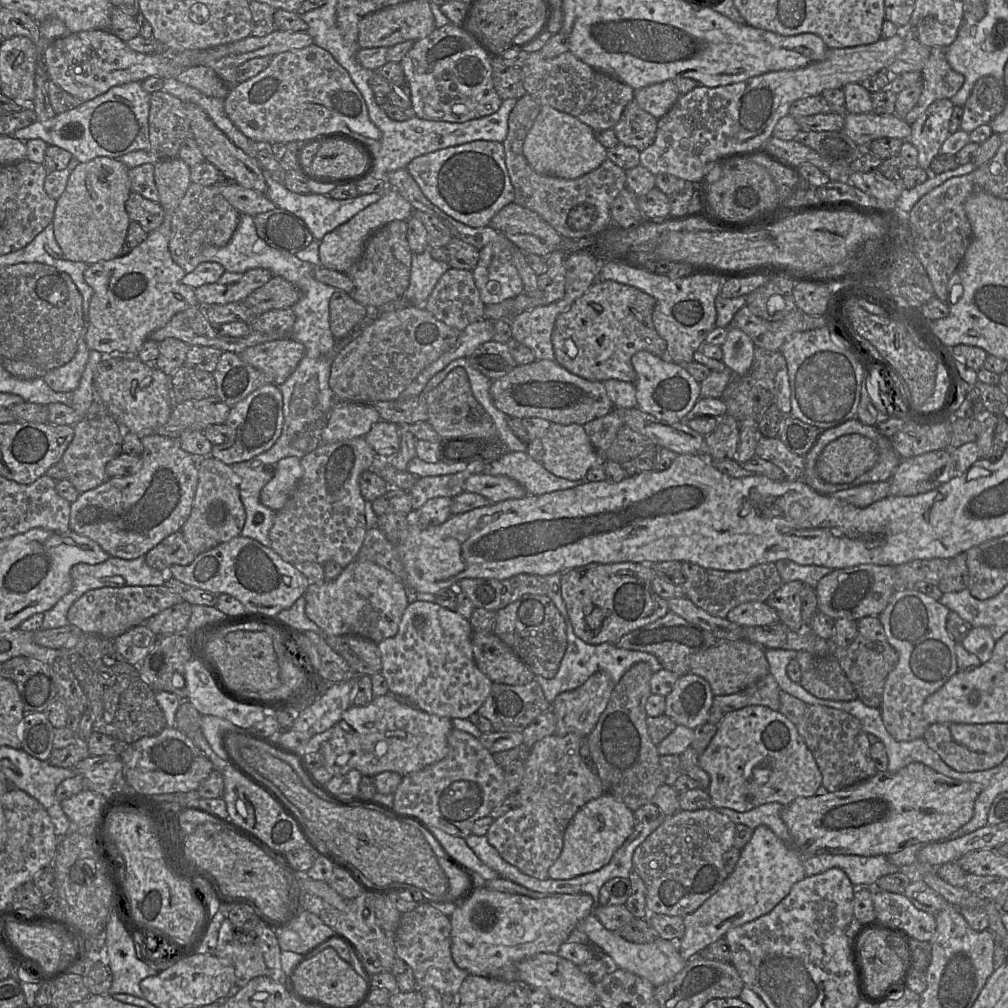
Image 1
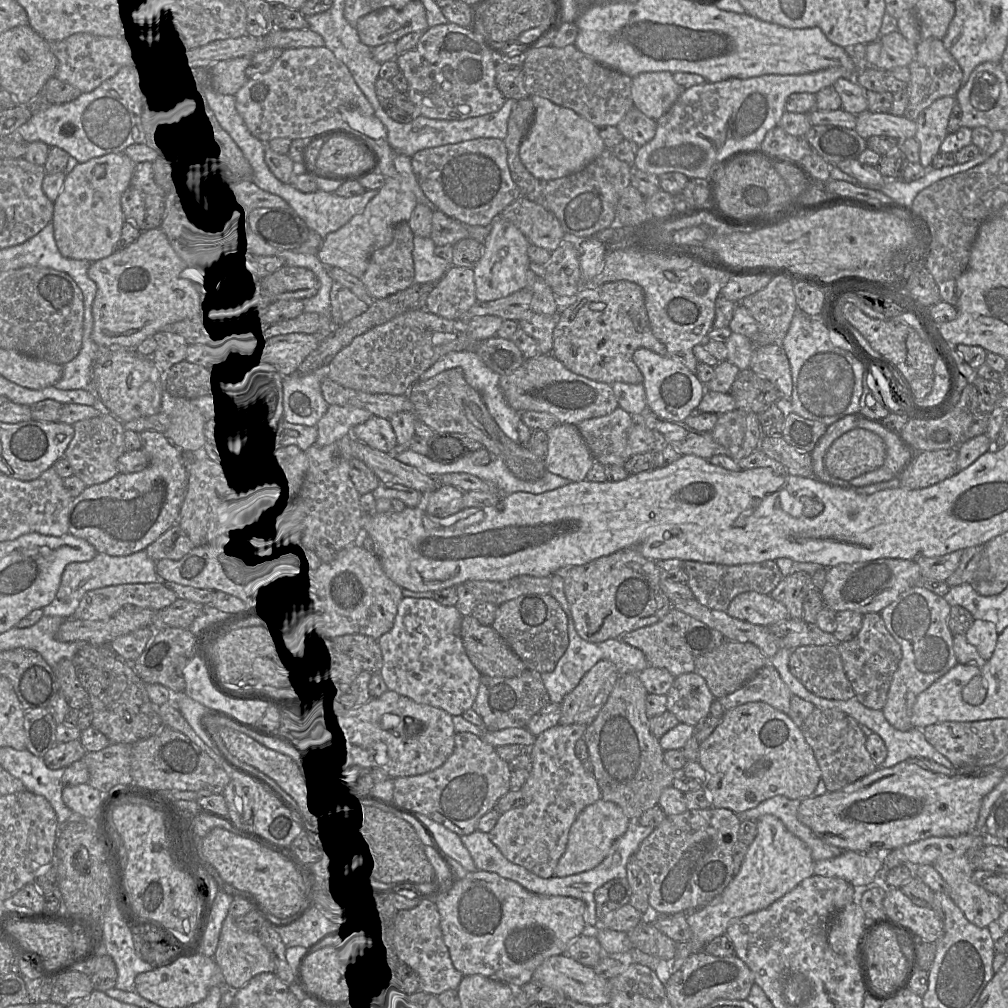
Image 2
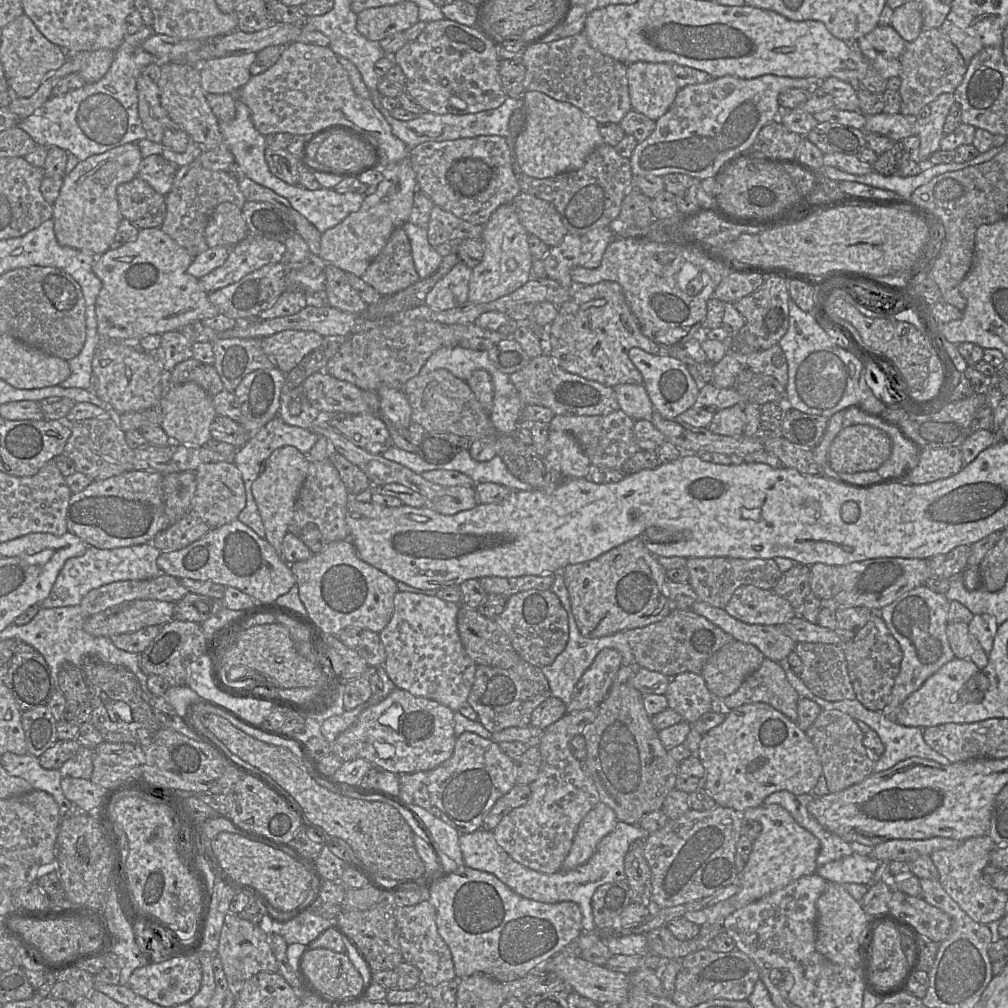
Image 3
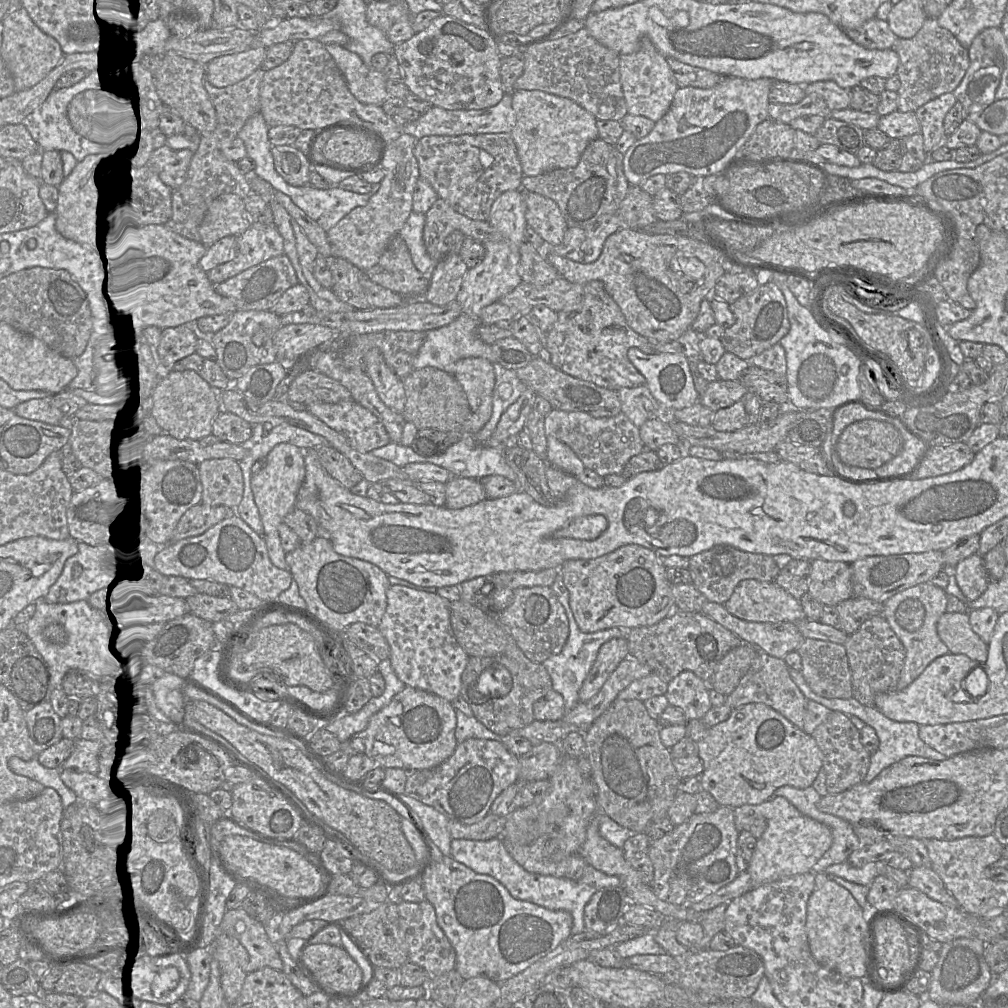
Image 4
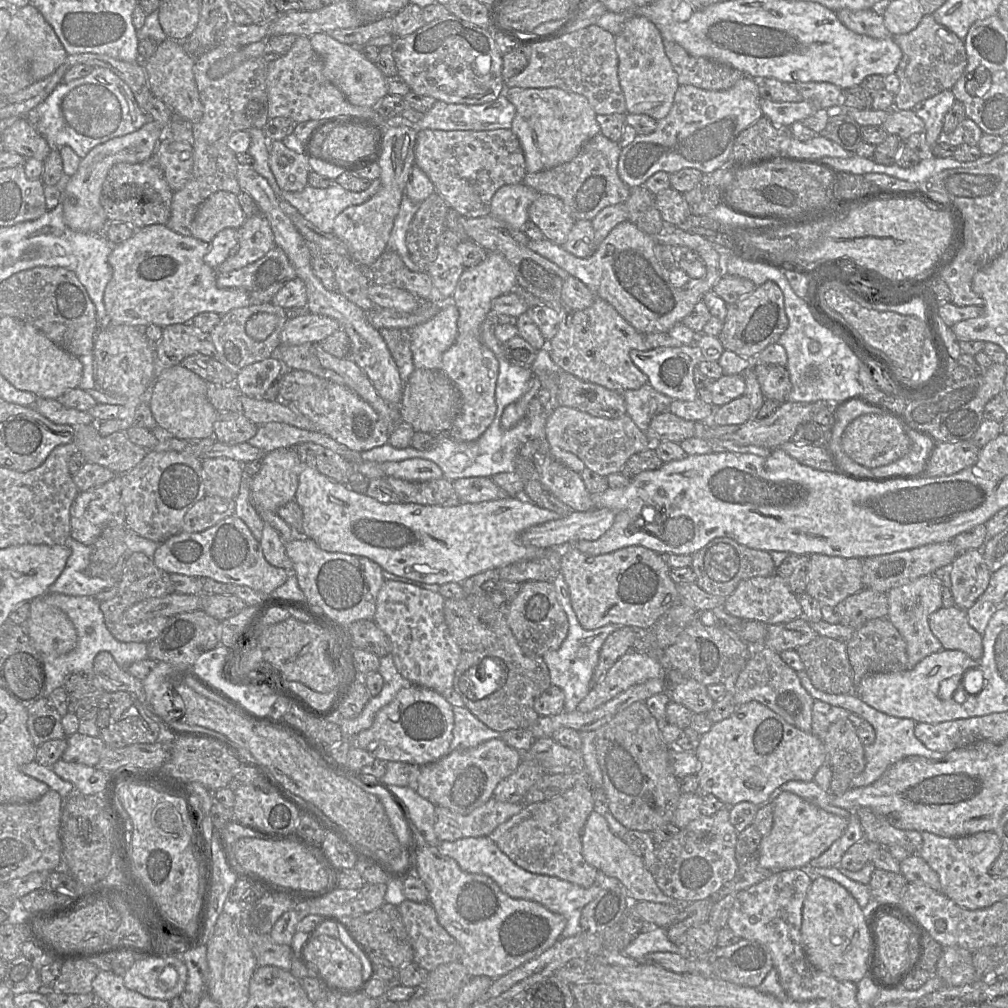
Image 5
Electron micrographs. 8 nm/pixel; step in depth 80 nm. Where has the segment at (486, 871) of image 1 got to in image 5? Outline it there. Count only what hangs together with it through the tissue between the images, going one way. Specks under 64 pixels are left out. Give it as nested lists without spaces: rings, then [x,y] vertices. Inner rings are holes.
[[[389,786],[406,806],[410,821],[419,829],[427,844],[439,847],[440,840],[434,832],[435,805],[409,786]]]

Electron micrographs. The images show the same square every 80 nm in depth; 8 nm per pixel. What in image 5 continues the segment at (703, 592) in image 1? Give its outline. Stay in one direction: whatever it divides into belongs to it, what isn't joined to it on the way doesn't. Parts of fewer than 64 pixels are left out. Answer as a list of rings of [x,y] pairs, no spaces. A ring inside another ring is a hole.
[[[721,537],[709,542],[692,555],[692,570],[696,574],[696,584],[705,592],[727,598],[746,579],[775,574],[776,567],[769,552],[748,548],[731,538]]]

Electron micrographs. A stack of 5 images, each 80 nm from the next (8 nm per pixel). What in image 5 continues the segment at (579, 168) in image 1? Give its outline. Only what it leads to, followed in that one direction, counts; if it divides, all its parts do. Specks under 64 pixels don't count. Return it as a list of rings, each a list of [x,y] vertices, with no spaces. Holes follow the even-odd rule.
[[[512,87],[506,89],[506,95],[516,108],[511,130],[524,151],[527,173],[537,173],[571,161],[589,140],[601,133],[597,113],[581,94],[556,87]]]

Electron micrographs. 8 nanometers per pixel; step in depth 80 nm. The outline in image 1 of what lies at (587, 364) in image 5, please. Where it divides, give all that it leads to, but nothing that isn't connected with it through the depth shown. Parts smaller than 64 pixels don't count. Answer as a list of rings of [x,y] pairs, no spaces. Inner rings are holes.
[[[613,280],[596,281],[567,311],[558,315],[552,332],[555,361],[571,373],[590,381],[617,379],[634,383],[637,374],[632,357],[638,351],[646,351],[643,345],[658,345],[667,352],[667,343],[653,324],[654,306],[655,298],[636,287]]]

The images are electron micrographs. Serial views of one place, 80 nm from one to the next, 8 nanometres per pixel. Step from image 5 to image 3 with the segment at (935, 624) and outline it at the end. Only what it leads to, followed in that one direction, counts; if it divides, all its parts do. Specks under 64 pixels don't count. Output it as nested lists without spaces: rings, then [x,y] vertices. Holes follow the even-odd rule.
[[[948,622],[947,638],[956,658],[971,660],[981,671],[987,665],[989,656],[977,638],[969,632],[968,626],[964,622]]]

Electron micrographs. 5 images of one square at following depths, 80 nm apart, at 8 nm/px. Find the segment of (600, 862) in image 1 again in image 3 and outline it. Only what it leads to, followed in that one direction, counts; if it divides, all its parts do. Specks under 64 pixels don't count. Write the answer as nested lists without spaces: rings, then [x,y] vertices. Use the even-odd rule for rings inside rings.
[[[597,803],[580,822],[561,870],[570,871],[587,862],[602,838],[609,834],[617,823],[615,812],[607,805]]]

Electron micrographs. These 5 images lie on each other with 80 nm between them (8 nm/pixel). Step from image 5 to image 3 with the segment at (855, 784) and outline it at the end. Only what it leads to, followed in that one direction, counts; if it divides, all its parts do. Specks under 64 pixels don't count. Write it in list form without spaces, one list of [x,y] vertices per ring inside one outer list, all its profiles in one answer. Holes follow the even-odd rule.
[[[787,658],[781,660],[779,664],[783,668],[787,680],[796,690],[796,692],[800,697],[812,700],[825,711],[839,710],[841,712],[844,712],[849,716],[851,716],[852,718],[854,718],[855,720],[862,721],[878,734],[885,749],[882,756],[874,762],[873,773],[878,773],[890,769],[898,762],[908,759],[910,757],[920,757],[923,759],[930,759],[940,763],[941,765],[949,765],[951,763],[947,758],[936,752],[925,742],[923,738],[922,728],[915,726],[903,726],[898,724],[897,722],[891,721],[883,714],[883,711],[872,711],[870,709],[867,709],[857,699],[831,702],[822,699],[820,697],[817,697],[806,687],[806,685],[803,683],[801,678],[792,671],[787,661]]]

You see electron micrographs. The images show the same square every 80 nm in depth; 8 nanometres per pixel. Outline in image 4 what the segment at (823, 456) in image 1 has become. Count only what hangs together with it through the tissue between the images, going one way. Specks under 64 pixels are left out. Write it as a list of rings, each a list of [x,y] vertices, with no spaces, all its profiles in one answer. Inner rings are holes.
[[[866,419],[844,429],[836,443],[836,451],[846,465],[876,469],[896,457],[903,445],[903,438],[894,425]]]

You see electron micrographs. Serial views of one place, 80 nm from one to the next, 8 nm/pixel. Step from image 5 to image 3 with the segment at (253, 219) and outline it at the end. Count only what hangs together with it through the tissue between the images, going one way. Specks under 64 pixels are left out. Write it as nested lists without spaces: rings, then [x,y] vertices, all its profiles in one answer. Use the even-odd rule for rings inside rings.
[[[249,233],[230,248],[222,266],[199,279],[200,286],[210,294],[238,282],[265,265],[281,262],[285,251],[284,243]]]

